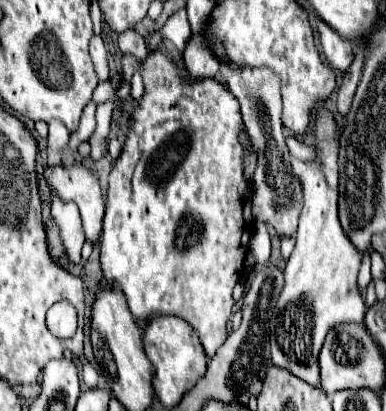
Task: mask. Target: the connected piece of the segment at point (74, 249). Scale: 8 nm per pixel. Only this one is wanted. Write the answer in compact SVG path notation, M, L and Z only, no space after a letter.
M52 194L52 218L60 226L60 236L68 254L68 260L78 264L82 260L82 246L86 242L82 232L82 220L76 204L62 202Z

